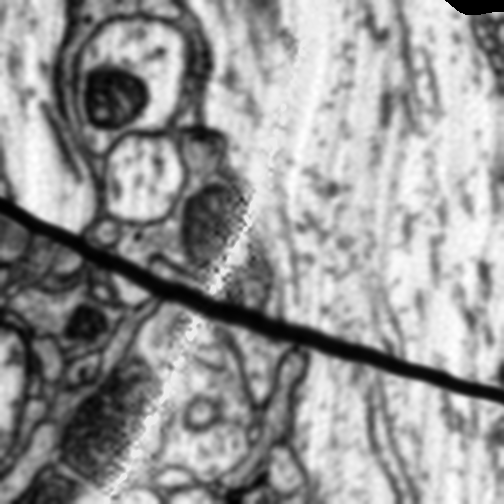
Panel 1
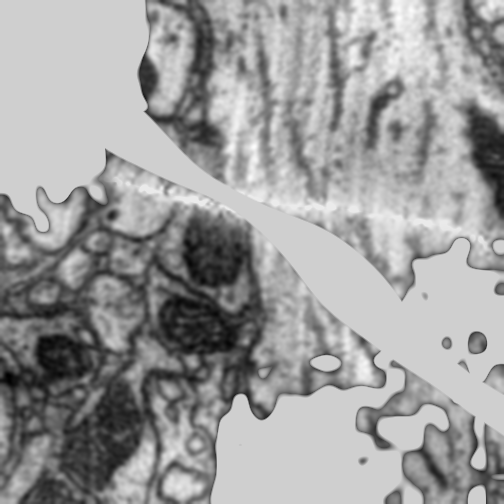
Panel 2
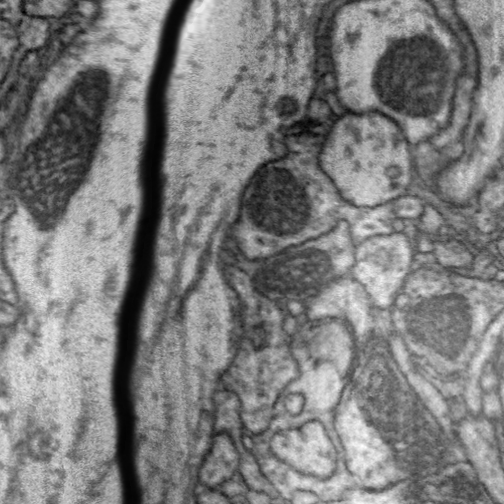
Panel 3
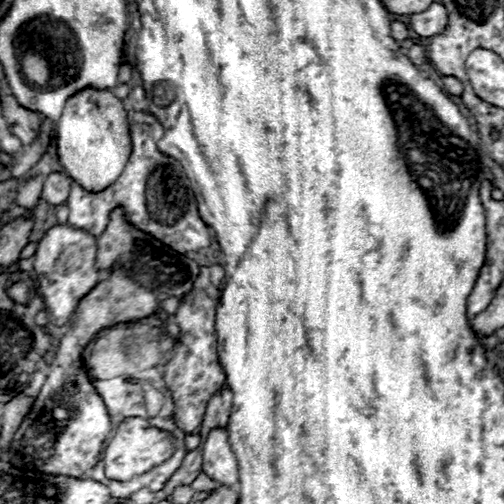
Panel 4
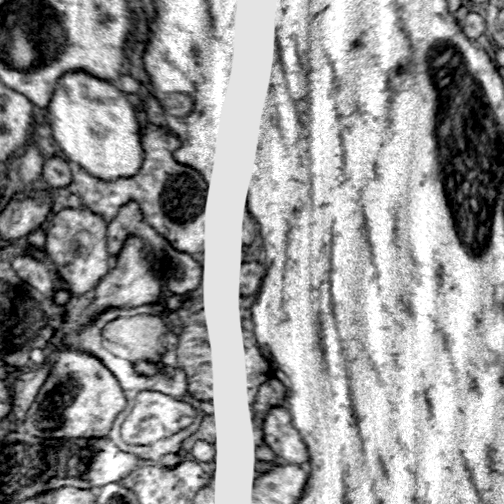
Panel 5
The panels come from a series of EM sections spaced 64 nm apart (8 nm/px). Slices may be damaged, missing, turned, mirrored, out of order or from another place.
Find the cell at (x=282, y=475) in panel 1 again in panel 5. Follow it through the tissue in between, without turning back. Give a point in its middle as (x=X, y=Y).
(x=284, y=441)

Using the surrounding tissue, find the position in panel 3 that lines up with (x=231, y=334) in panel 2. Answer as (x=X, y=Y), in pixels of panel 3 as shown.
(x=255, y=280)

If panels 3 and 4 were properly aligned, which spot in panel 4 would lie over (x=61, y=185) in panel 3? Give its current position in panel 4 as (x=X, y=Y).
(x=437, y=173)

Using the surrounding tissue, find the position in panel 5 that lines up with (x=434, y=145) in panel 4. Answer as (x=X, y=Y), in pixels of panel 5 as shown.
(x=470, y=137)

